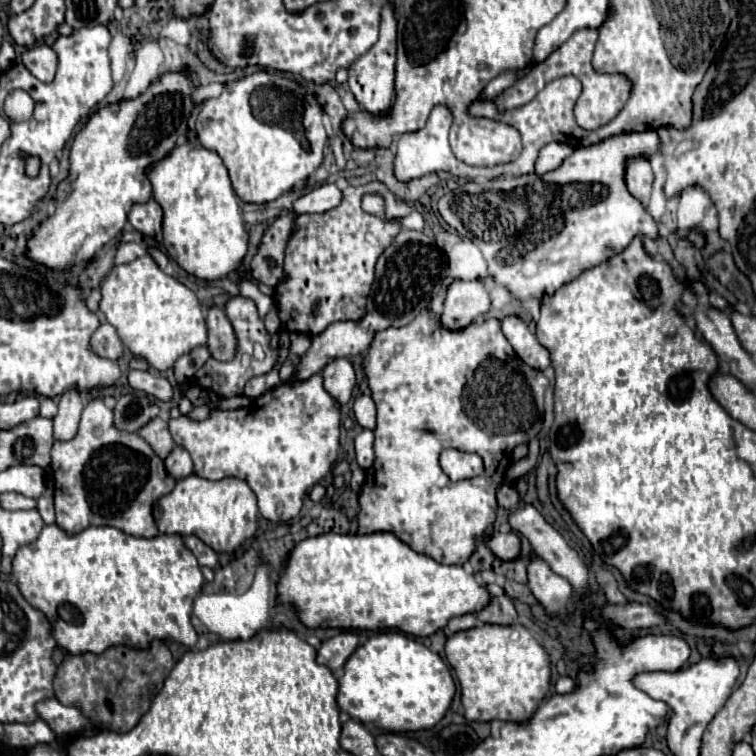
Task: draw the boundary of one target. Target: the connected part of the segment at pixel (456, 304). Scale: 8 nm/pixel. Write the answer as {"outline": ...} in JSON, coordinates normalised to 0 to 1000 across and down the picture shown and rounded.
{"outline":[[[604,369],[591,382],[583,425],[589,433],[607,438],[626,427],[639,414],[644,414],[647,406],[649,406],[647,385],[636,369],[623,372]]]}

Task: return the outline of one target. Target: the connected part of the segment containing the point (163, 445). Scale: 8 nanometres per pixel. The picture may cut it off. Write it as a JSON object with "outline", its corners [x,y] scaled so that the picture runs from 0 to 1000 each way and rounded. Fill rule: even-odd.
{"outline":[[[205,552],[194,562],[189,562],[189,567],[184,567],[184,575],[200,589],[200,594],[213,607],[218,607],[224,602],[224,597],[231,591],[231,583],[229,583],[229,578],[224,573],[221,557],[216,557],[213,552]]]}

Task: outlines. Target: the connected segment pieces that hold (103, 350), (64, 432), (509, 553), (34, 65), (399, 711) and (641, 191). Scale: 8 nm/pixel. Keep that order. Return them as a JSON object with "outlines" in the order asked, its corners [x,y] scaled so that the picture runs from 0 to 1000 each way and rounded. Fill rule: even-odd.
{"outlines":[[[[134,427],[128,433],[128,438],[123,440],[120,446],[120,462],[131,470],[131,472],[139,472],[139,475],[157,475],[160,467],[163,467],[163,454],[152,438],[149,430],[144,427]]],[[[94,515],[78,525],[78,544],[70,552],[73,581],[89,583],[99,578],[111,537],[106,520],[101,515]]],[[[647,705],[644,708],[644,721],[660,739],[681,739],[687,734],[687,710],[681,705]]],[[[46,60],[28,70],[28,83],[54,107],[67,107],[75,94],[75,73],[65,60]]],[[[512,835],[499,837],[485,845],[485,851],[475,853],[470,864],[459,872],[459,880],[454,882],[456,890],[448,898],[448,917],[446,917],[446,933],[451,940],[462,943],[467,951],[478,956],[496,956],[499,962],[520,970],[533,967],[554,967],[554,964],[570,964],[575,956],[586,951],[591,943],[597,925],[602,919],[602,903],[597,896],[594,882],[586,877],[586,872],[567,861],[560,851],[538,843],[533,837]]],[[[840,208],[840,213],[829,213],[829,229],[827,229],[829,250],[832,255],[851,269],[851,274],[858,271],[861,261],[861,245],[864,245],[864,226],[856,208]]]]}

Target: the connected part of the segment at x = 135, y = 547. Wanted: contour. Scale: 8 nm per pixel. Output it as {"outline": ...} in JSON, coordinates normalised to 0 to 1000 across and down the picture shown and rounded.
{"outline":[[[75,692],[70,694],[60,694],[54,700],[54,708],[41,718],[41,721],[30,721],[22,726],[20,737],[17,737],[17,755],[15,761],[20,763],[25,782],[30,784],[30,790],[52,808],[60,811],[60,816],[67,821],[67,840],[73,843],[75,853],[91,864],[136,864],[142,856],[147,853],[173,853],[173,856],[194,856],[202,845],[216,845],[216,848],[237,848],[247,856],[258,856],[261,851],[261,837],[250,821],[253,816],[253,803],[258,790],[263,787],[271,766],[266,758],[263,745],[258,742],[258,734],[242,721],[242,710],[239,708],[208,708],[200,713],[192,710],[176,710],[163,705],[160,700],[152,697],[115,697],[112,702],[102,705],[102,708],[89,708]]]}

